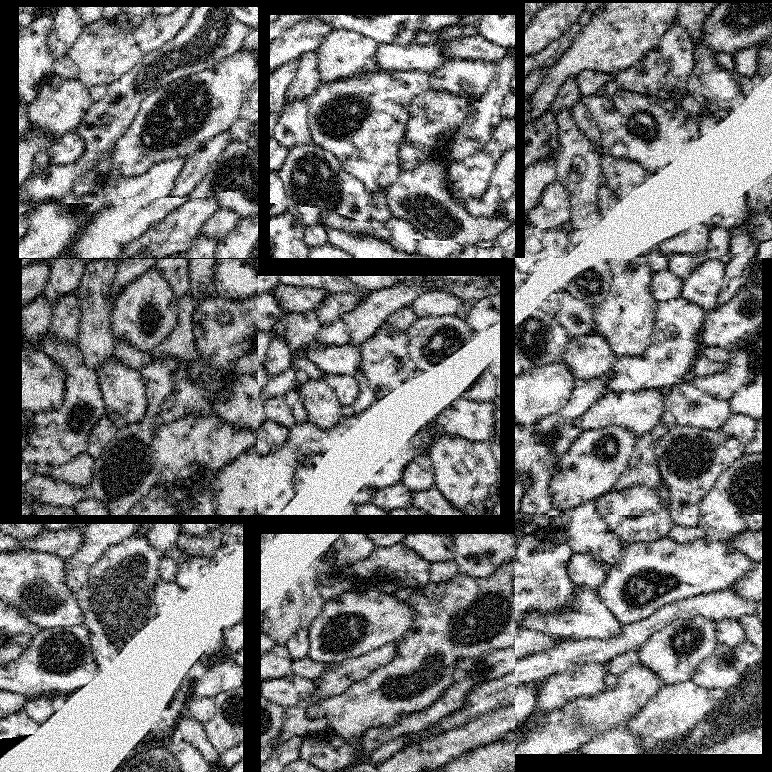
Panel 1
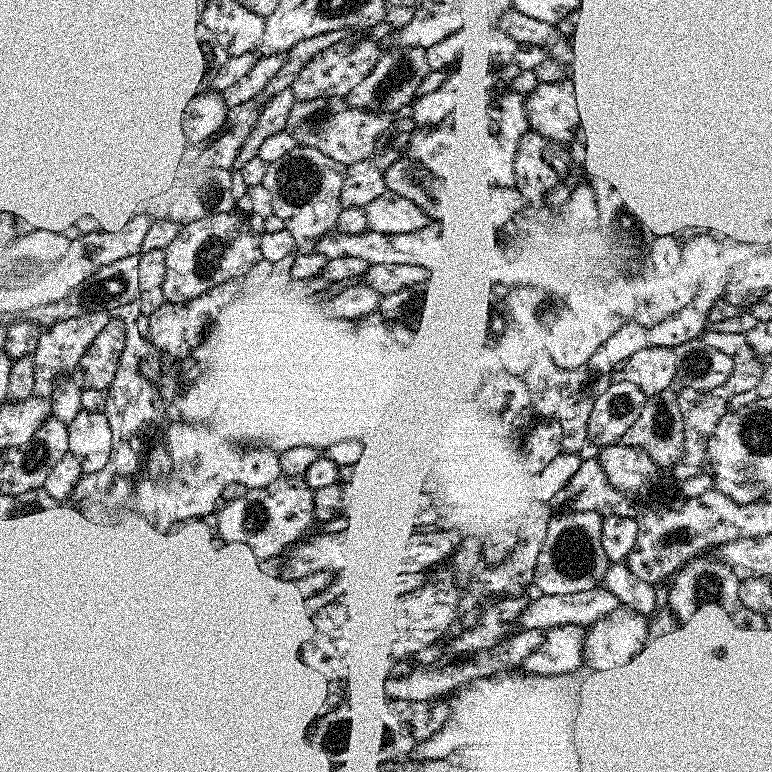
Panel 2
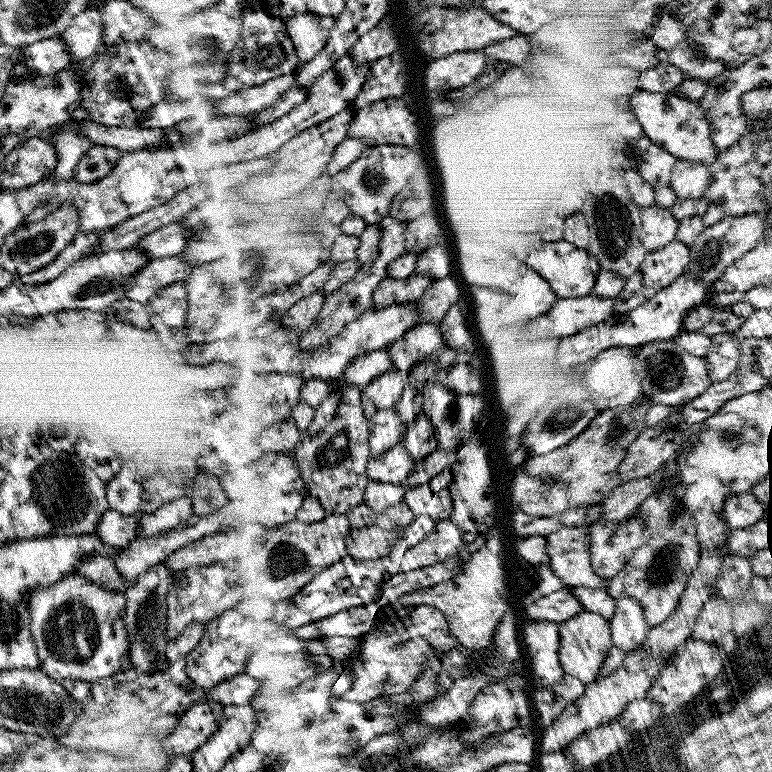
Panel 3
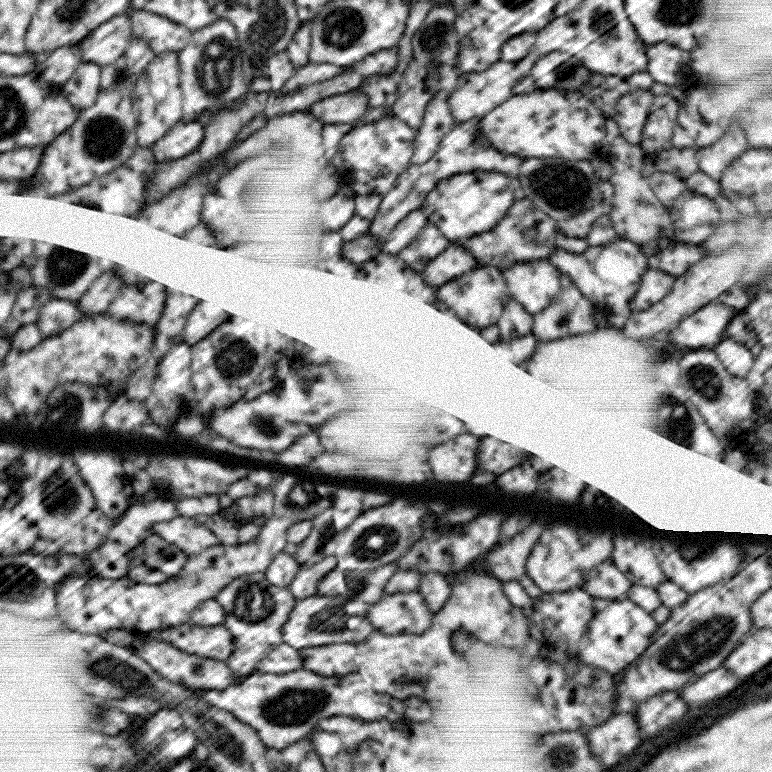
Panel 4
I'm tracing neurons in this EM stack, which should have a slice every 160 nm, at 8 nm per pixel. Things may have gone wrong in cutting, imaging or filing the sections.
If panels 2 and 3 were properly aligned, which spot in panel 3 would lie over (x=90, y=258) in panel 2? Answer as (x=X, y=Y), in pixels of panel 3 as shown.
(x=82, y=246)

